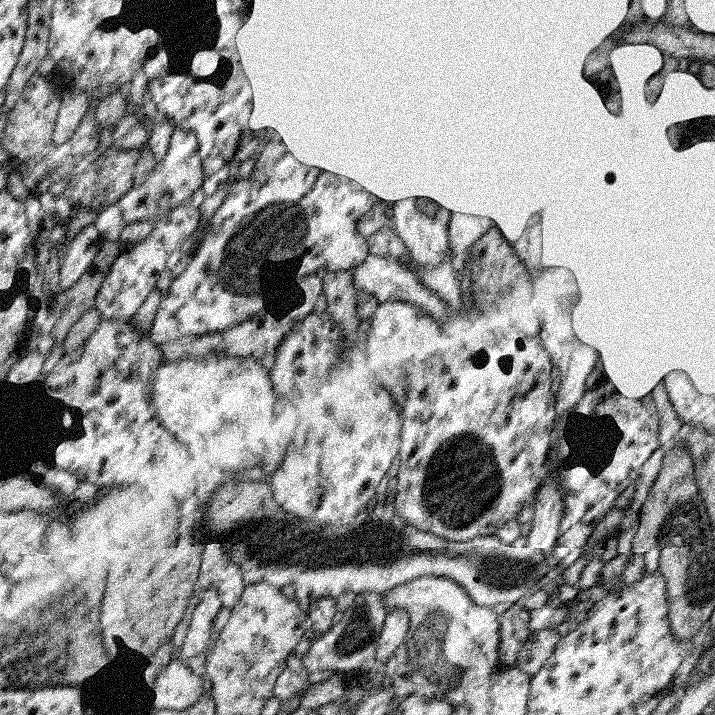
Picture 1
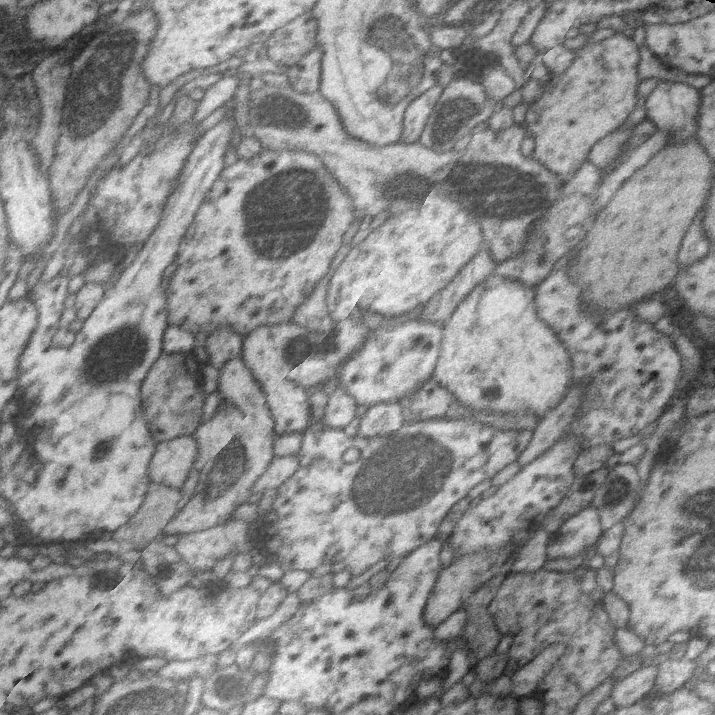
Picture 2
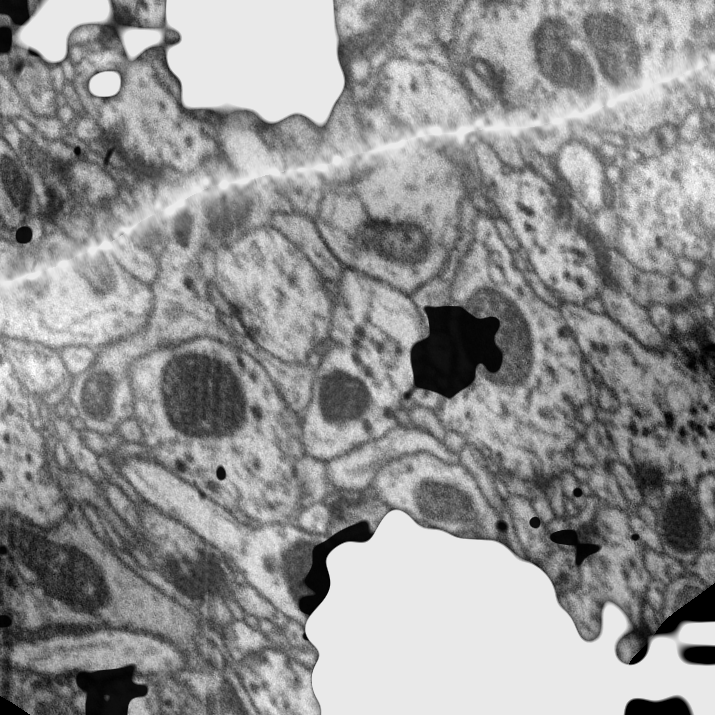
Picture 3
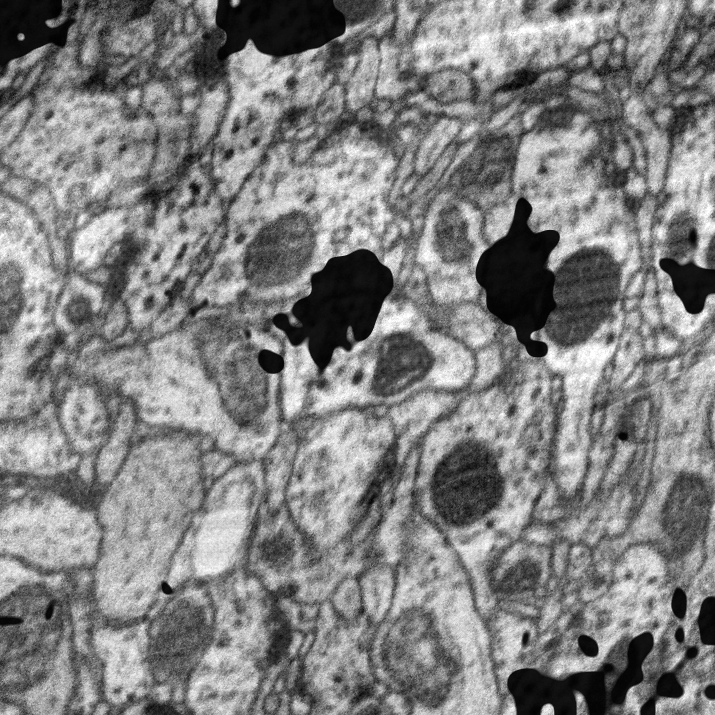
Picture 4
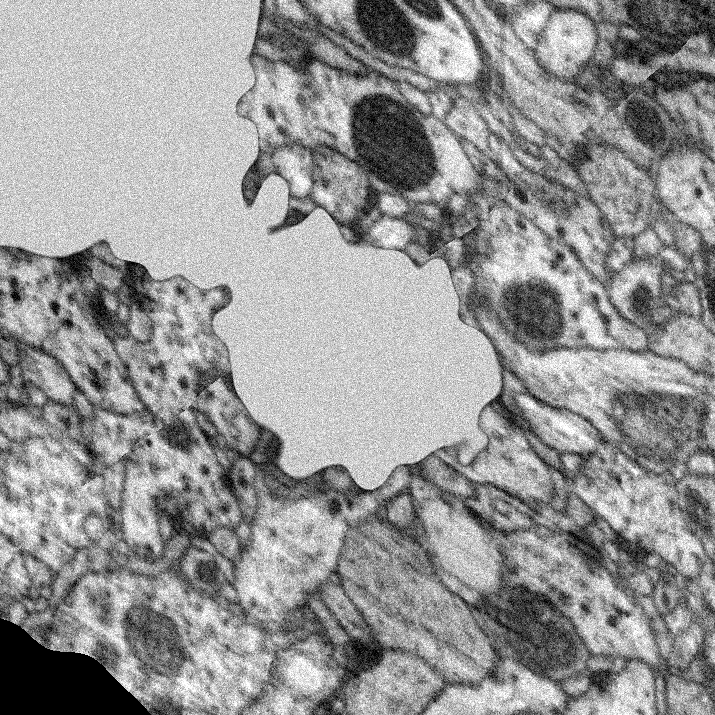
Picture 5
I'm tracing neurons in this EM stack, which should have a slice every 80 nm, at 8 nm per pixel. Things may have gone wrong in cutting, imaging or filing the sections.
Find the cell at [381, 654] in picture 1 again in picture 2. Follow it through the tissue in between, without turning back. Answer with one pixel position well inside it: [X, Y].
[414, 119]

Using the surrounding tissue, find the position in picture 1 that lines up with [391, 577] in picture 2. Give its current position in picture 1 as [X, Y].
[238, 151]

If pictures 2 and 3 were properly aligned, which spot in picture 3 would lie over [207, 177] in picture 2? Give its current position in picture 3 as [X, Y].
[156, 470]

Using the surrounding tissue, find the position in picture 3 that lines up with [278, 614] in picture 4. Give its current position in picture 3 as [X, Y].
[158, 174]

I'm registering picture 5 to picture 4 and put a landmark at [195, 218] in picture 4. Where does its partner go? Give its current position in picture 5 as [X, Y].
[172, 429]

